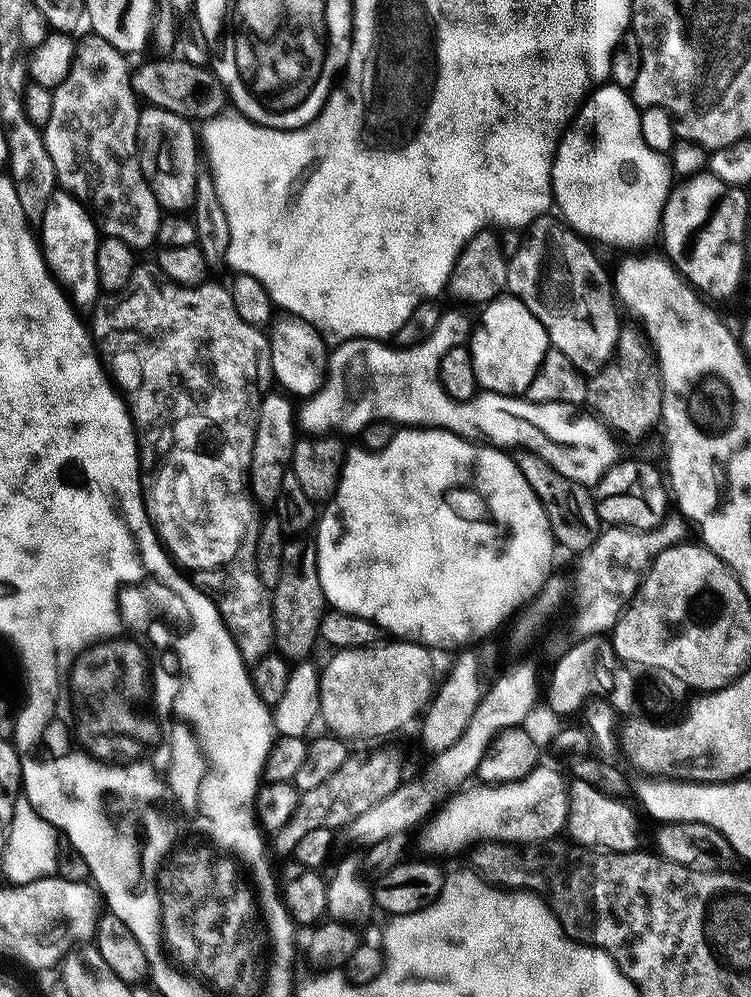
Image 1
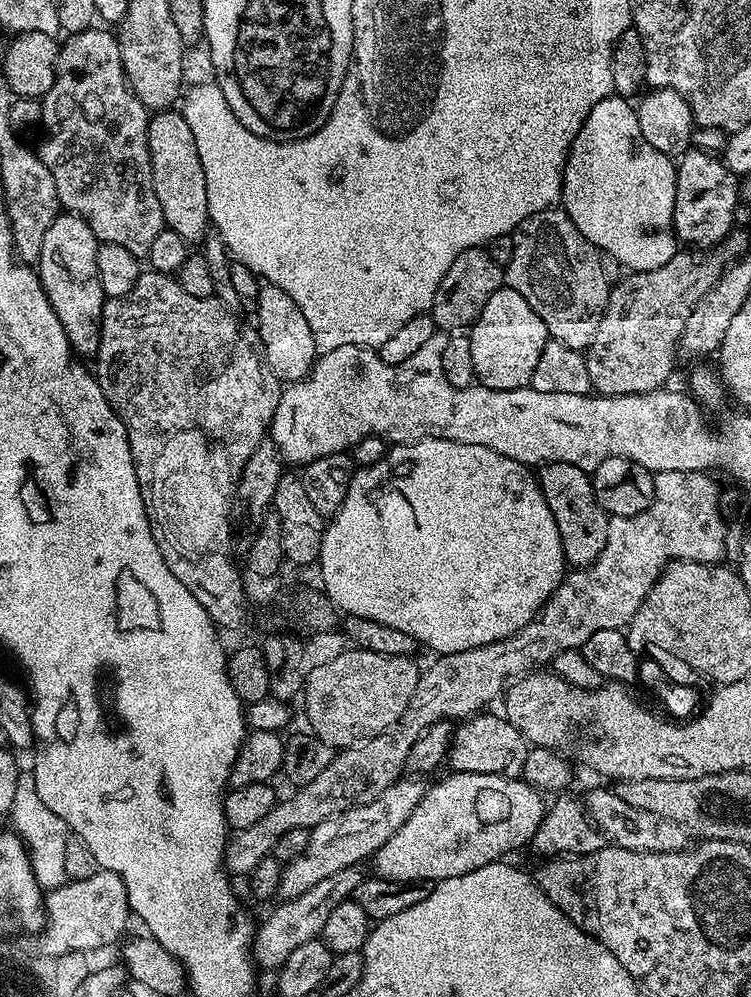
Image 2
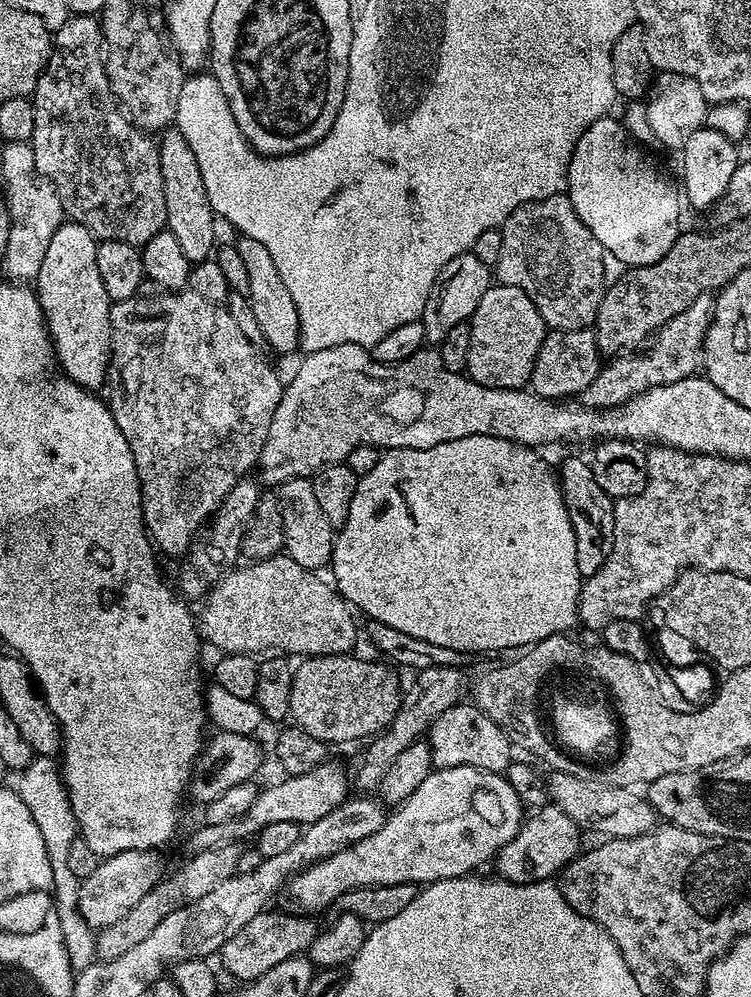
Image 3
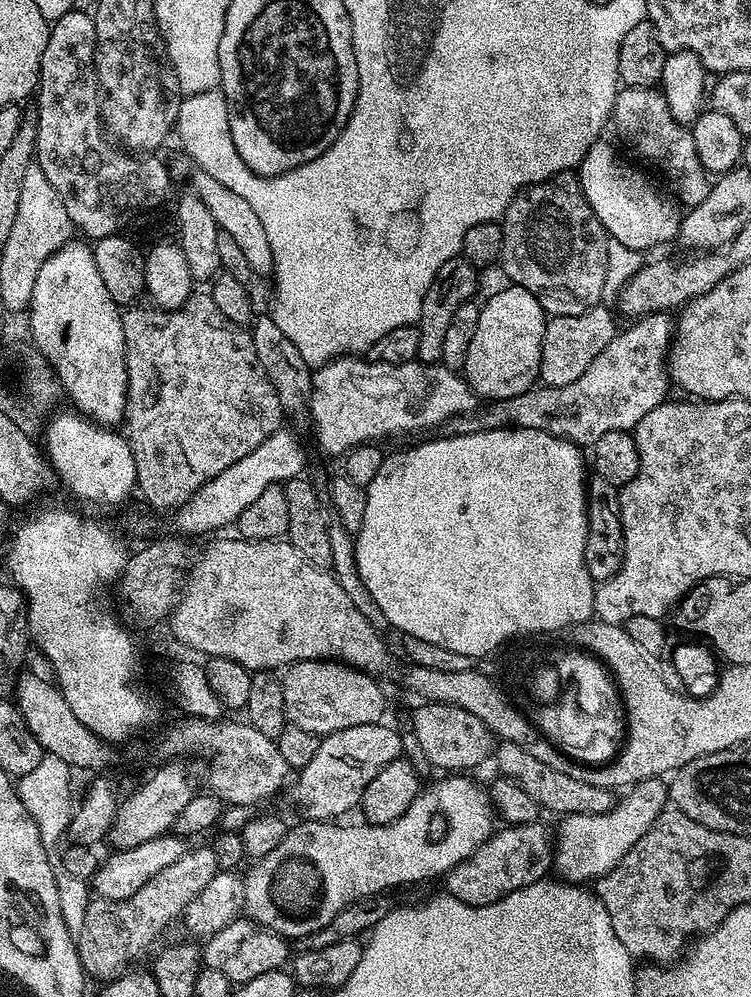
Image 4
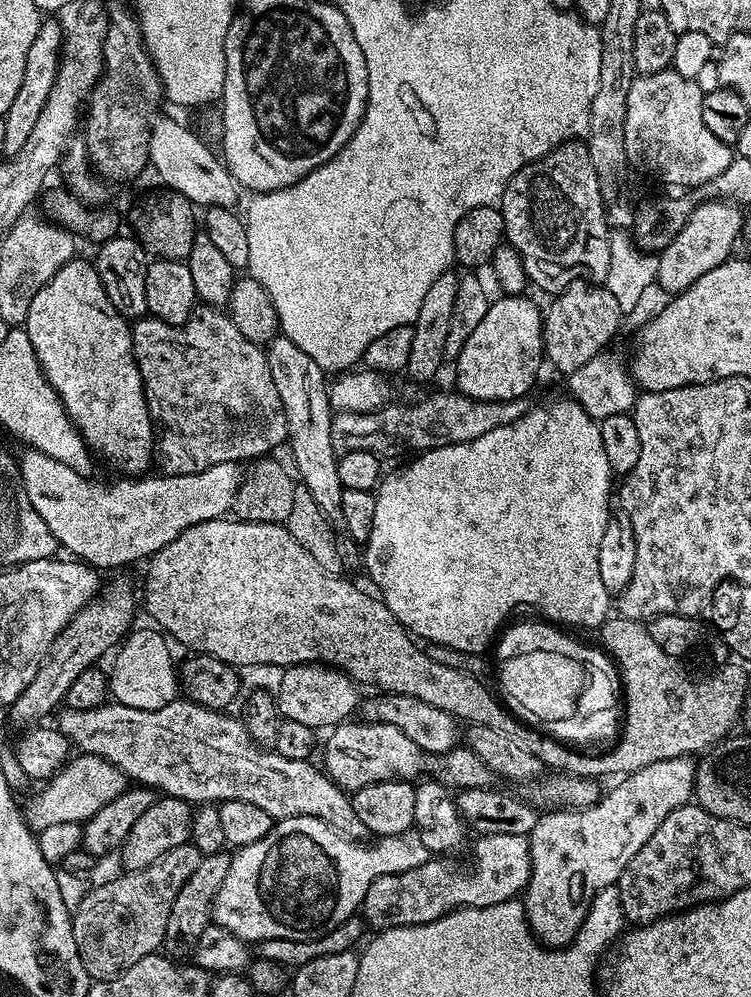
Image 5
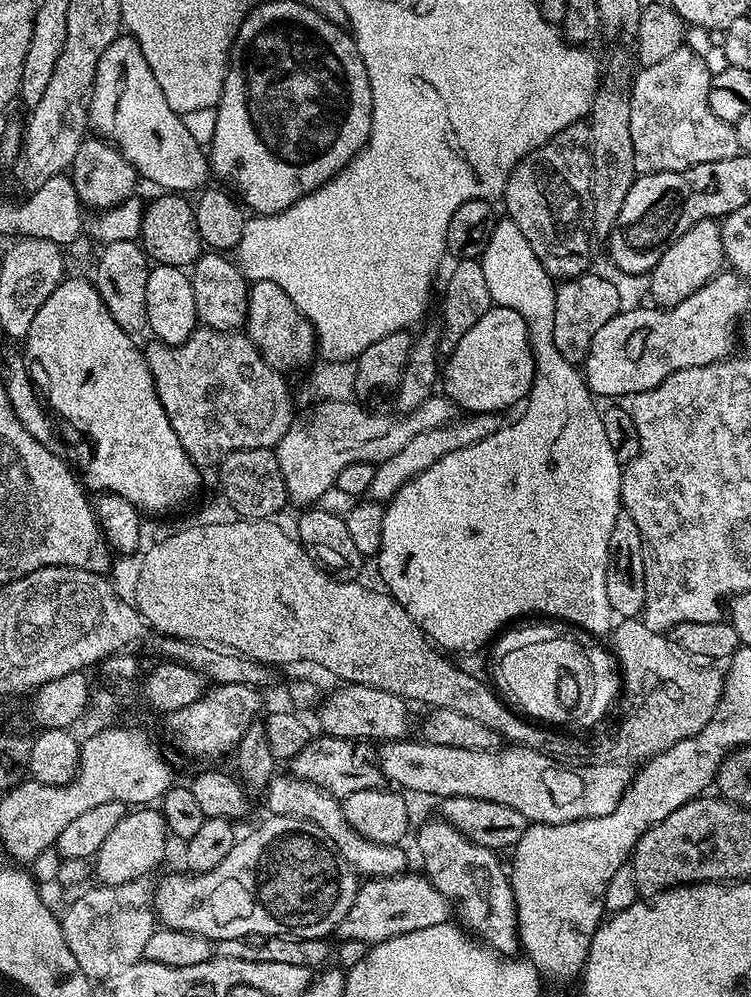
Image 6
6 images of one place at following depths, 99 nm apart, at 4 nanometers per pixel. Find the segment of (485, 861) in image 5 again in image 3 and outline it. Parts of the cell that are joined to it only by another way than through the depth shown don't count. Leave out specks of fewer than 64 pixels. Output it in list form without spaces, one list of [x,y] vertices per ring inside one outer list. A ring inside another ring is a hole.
[[[548,802],[533,811],[520,825],[518,834],[494,857],[495,875],[512,884],[533,884],[539,880],[552,880],[563,873],[564,867],[572,863],[582,851],[580,845],[582,829],[557,804]]]

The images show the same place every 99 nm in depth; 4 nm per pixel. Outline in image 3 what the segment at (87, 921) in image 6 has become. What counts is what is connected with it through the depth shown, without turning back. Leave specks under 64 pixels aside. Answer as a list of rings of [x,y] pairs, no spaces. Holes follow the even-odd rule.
[[[231,844],[221,848],[211,848],[205,852],[197,852],[191,858],[188,858],[192,860],[186,861],[177,870],[176,877],[173,880],[165,879],[157,884],[151,892],[146,894],[146,898],[142,898],[142,902],[138,902],[122,918],[118,918],[110,926],[99,929],[96,936],[97,957],[101,961],[105,961],[118,958],[118,954],[126,954],[126,950],[138,946],[138,942],[142,942],[142,938],[146,938],[146,934],[150,934],[150,930],[154,930],[154,926],[158,926],[158,922],[162,922],[162,918],[166,918],[168,912],[173,912],[175,908],[181,907],[182,901],[185,899],[183,896],[187,892],[192,892],[190,894],[191,899],[197,900],[202,898],[202,894],[208,894],[210,890],[214,890],[214,886],[218,886],[218,882],[237,875],[238,867],[236,868],[236,863],[240,860],[239,851],[241,849],[237,845]]]

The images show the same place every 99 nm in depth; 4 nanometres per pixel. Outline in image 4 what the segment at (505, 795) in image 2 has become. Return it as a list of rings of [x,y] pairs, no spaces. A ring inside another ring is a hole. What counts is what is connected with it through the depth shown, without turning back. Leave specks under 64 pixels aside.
[[[452,774],[449,780],[444,780],[440,784],[440,788],[436,788],[433,792],[428,790],[421,791],[420,797],[416,799],[410,806],[410,810],[406,810],[406,814],[402,814],[402,818],[398,818],[389,824],[370,824],[367,822],[359,822],[360,824],[344,824],[348,822],[325,822],[322,820],[305,819],[304,824],[296,824],[285,831],[282,842],[278,842],[278,846],[274,846],[274,850],[270,850],[270,854],[266,854],[261,860],[255,861],[251,866],[252,869],[248,872],[248,877],[245,875],[242,880],[244,888],[244,895],[242,899],[242,908],[246,913],[247,919],[256,921],[261,924],[263,928],[268,928],[272,932],[285,938],[299,938],[302,936],[312,936],[318,930],[322,930],[330,922],[334,922],[337,914],[343,910],[348,904],[355,904],[357,900],[364,900],[368,896],[380,896],[384,894],[387,888],[400,888],[403,884],[416,884],[419,880],[432,880],[435,876],[443,877],[452,867],[458,862],[462,862],[466,858],[470,858],[470,854],[474,854],[474,850],[478,850],[478,846],[482,846],[492,837],[494,825],[492,825],[492,818],[494,819],[494,809],[490,803],[489,793],[483,788],[480,789],[478,785],[472,780],[467,780],[467,775]],[[452,800],[452,821],[447,821],[443,836],[433,838],[430,833],[434,823],[436,811],[439,810],[443,804],[448,804]]]

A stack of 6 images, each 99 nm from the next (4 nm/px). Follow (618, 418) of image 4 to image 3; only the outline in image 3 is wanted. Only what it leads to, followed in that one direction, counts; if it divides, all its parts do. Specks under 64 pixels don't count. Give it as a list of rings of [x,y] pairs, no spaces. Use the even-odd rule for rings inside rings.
[[[711,295],[699,296],[686,310],[663,324],[643,350],[611,357],[601,367],[594,382],[582,389],[582,397],[584,396],[585,400],[583,403],[589,409],[617,408],[651,388],[670,382],[682,382],[682,378],[693,375],[702,360],[704,335],[708,333],[708,323],[712,321],[713,303]]]

